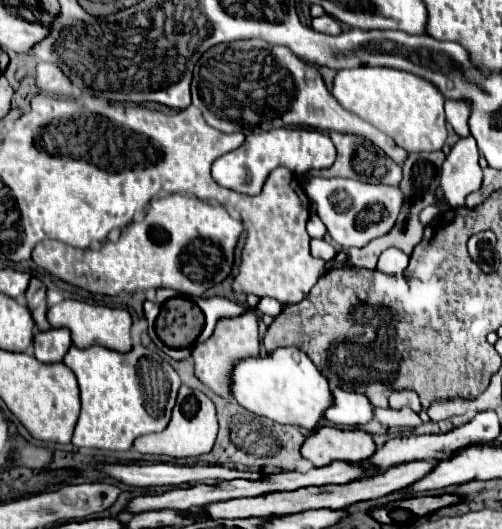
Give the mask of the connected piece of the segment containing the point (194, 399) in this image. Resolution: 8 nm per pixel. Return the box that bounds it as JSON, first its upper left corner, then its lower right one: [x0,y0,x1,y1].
[134,385,218,459]

